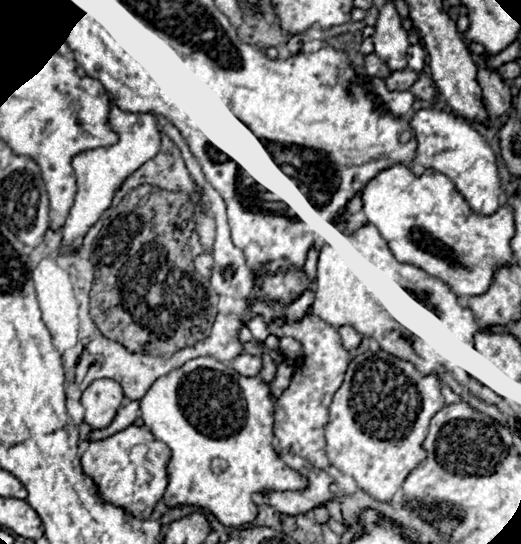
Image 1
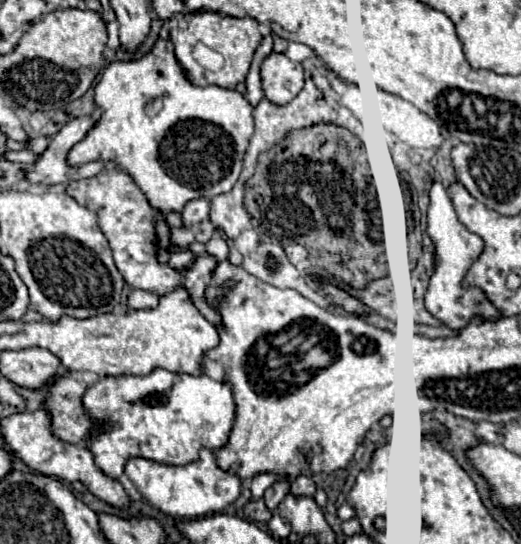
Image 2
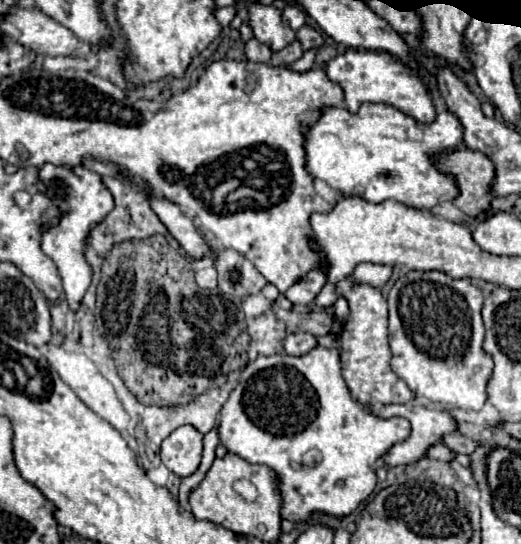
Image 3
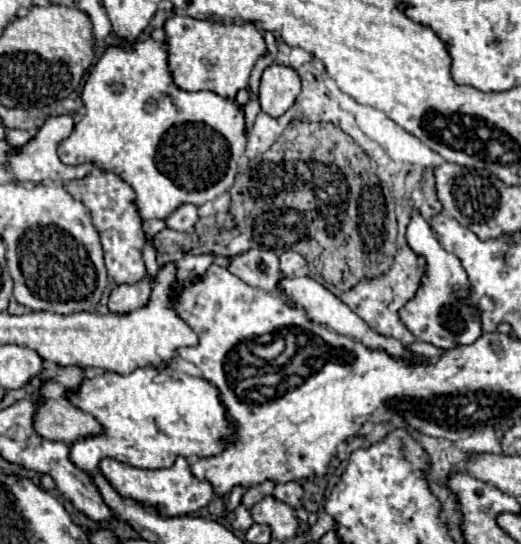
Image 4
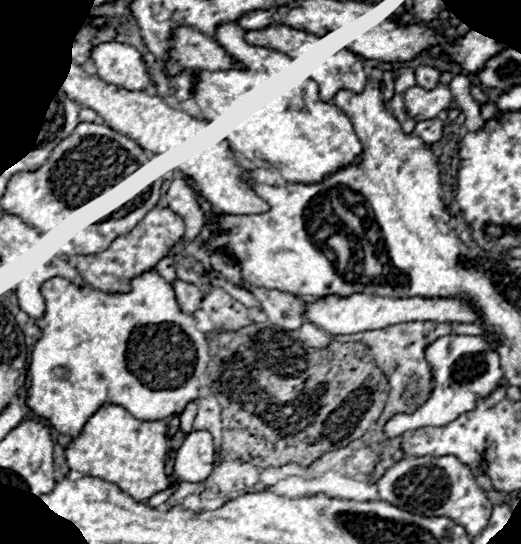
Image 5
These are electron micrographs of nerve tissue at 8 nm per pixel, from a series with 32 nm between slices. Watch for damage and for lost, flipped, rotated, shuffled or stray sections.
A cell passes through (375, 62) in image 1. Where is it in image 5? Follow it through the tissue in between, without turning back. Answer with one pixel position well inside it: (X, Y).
(432, 131)

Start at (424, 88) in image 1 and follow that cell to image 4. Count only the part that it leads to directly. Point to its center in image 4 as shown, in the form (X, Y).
(241, 519)

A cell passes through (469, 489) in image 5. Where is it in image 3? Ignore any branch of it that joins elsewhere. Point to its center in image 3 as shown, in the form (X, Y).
(10, 302)

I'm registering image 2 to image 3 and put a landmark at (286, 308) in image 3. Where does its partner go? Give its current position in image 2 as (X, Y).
(216, 244)

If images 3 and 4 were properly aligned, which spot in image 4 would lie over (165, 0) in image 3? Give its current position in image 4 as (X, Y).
(385, 525)

